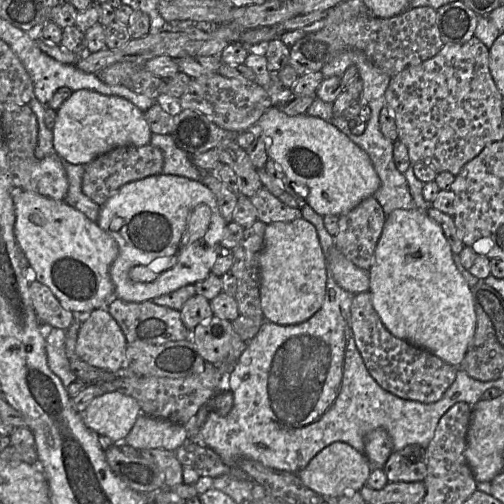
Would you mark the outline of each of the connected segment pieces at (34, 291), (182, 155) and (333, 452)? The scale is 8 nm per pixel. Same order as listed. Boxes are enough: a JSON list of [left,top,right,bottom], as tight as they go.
[[29,281,74,330],[149,133,205,181],[297,442,372,498]]

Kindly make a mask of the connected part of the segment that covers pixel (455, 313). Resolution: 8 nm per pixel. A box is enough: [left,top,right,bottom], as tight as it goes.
[368,209,476,367]

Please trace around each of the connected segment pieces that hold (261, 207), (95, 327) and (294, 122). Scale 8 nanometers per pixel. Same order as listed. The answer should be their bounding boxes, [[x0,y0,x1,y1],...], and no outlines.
[[249,187,302,225],[77,309,127,372],[253,106,380,217]]

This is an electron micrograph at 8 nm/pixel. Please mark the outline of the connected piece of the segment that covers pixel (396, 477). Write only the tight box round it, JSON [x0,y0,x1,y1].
[383,444,427,482]

